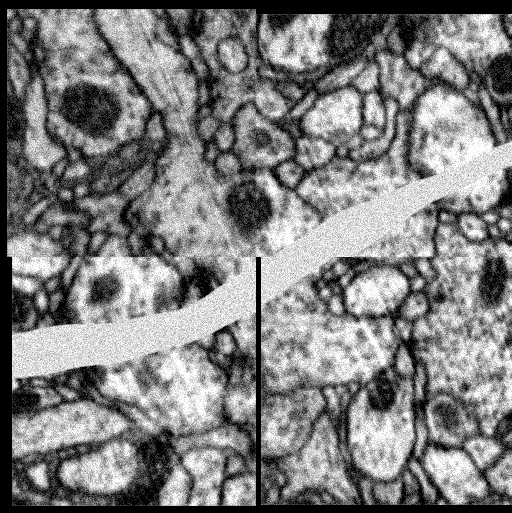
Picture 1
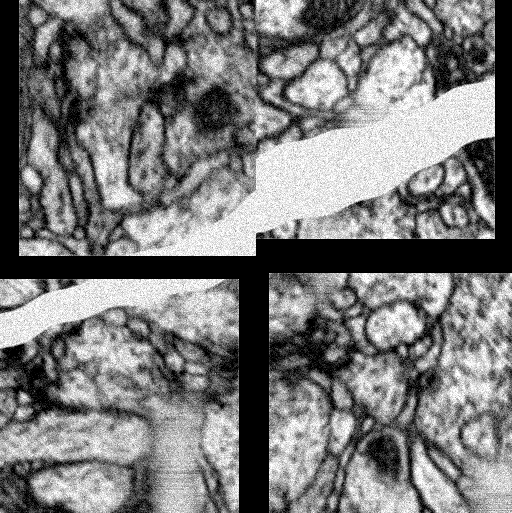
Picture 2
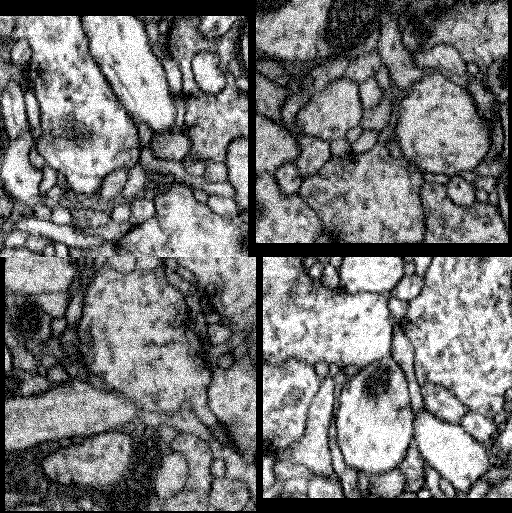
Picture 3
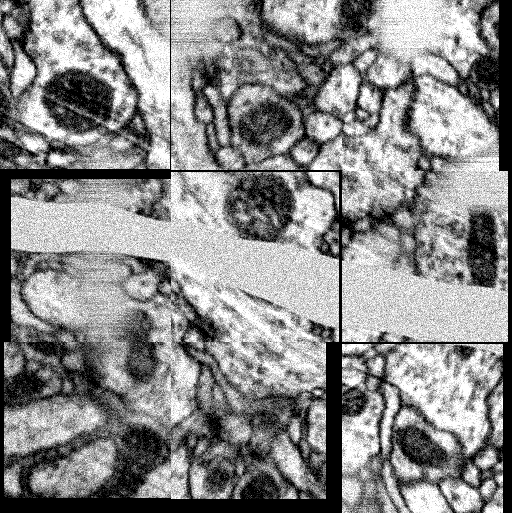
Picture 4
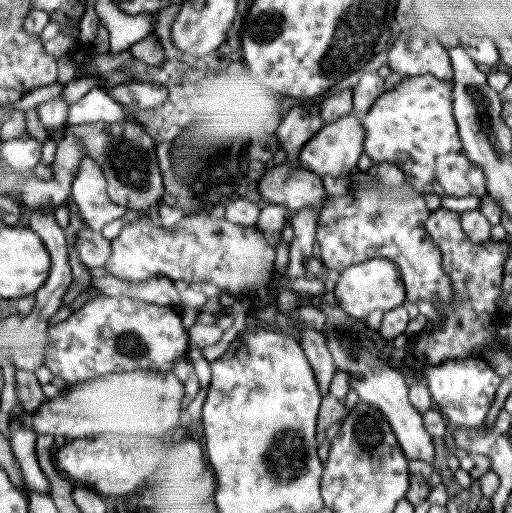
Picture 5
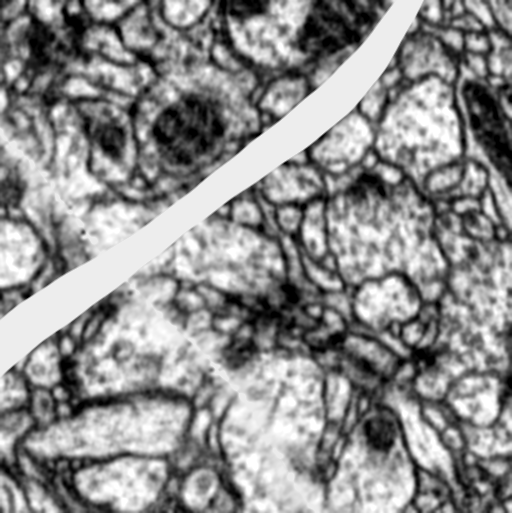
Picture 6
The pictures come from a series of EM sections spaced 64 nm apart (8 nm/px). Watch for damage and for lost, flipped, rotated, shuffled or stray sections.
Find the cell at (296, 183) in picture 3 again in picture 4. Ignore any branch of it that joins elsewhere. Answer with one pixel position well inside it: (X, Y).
(306, 150)

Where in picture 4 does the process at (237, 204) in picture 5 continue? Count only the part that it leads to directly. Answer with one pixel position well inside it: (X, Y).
(228, 158)

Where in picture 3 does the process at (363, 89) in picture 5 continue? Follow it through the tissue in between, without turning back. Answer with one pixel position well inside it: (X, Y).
(370, 91)

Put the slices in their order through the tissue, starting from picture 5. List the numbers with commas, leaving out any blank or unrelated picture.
5, 6, 2, 3, 1, 4

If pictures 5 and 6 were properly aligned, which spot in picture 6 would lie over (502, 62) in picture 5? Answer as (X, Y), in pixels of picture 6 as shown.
(502, 60)

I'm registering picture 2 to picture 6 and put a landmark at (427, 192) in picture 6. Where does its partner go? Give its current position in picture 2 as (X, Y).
(410, 197)

